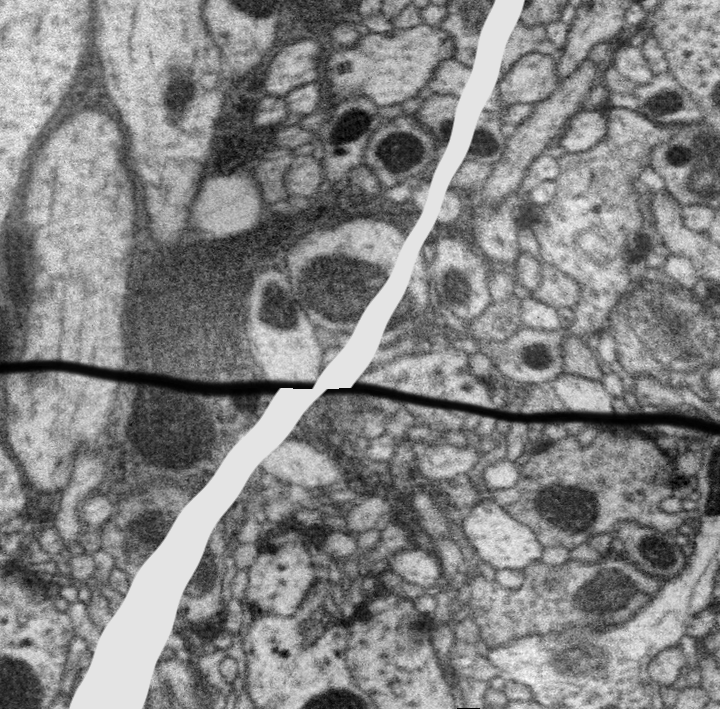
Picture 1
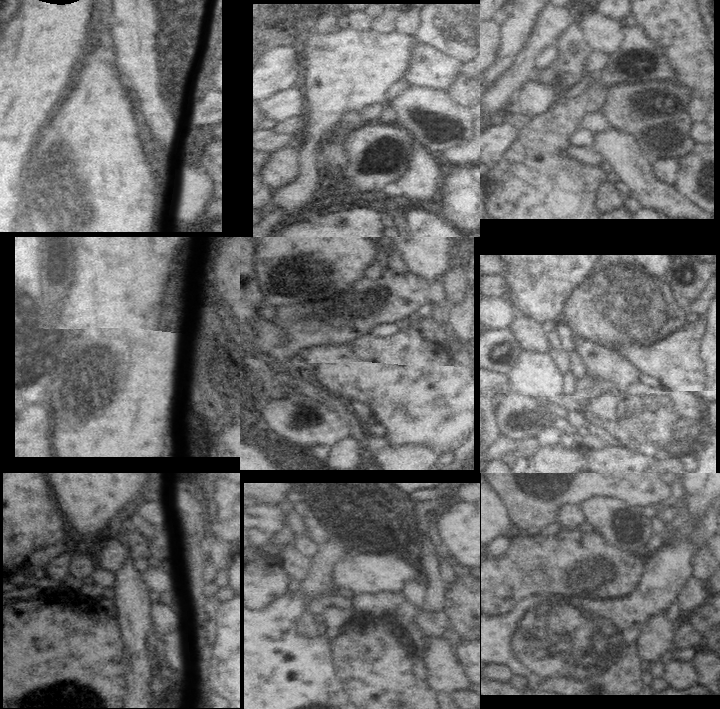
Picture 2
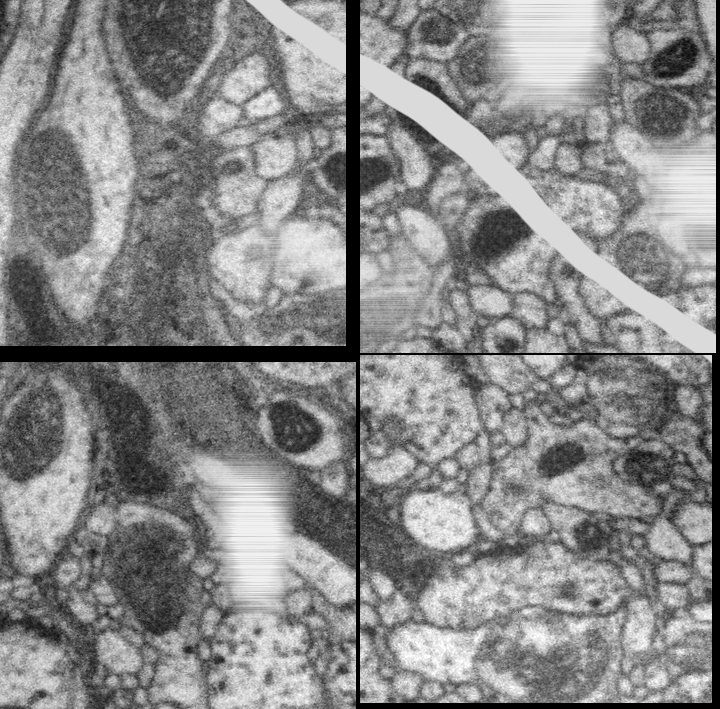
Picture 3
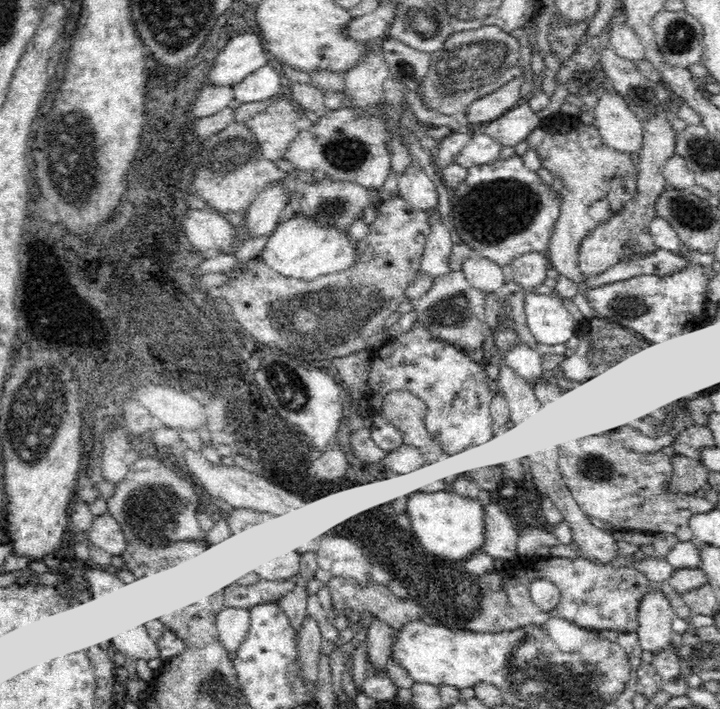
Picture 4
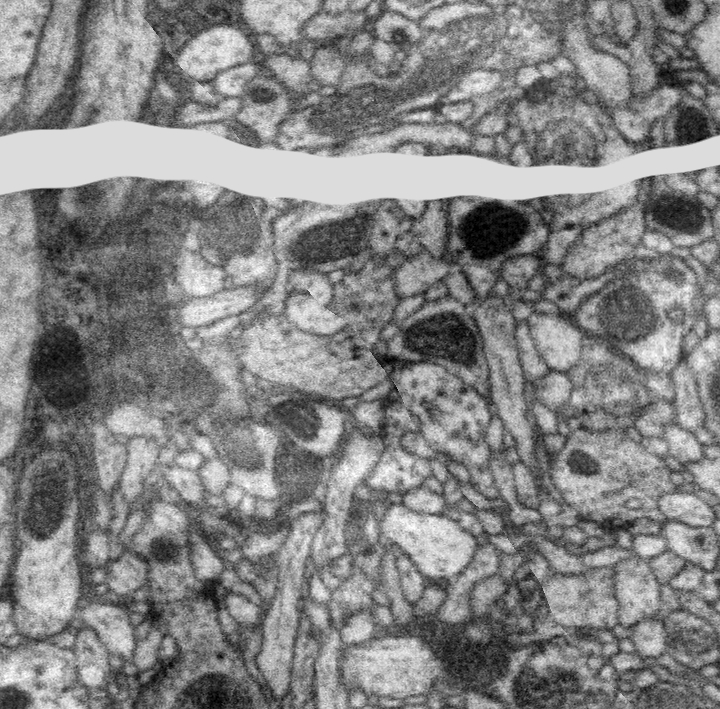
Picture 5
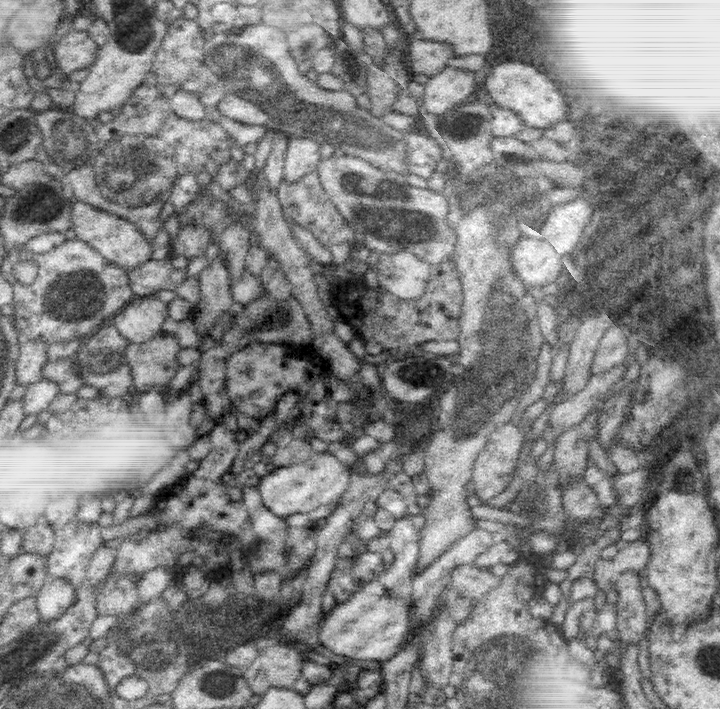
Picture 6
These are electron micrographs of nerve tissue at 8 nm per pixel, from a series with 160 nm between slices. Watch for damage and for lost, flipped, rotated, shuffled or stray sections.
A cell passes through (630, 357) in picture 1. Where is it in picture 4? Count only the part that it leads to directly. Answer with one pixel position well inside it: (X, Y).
(625, 235)

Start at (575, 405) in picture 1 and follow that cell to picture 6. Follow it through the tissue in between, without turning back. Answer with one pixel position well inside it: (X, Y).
(140, 320)

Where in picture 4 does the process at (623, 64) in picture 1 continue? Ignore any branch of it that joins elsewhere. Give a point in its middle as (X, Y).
(627, 45)

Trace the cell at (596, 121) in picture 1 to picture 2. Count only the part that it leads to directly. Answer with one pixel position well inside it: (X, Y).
(535, 98)

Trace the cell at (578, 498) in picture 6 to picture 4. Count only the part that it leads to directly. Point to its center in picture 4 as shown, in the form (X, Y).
(106, 533)

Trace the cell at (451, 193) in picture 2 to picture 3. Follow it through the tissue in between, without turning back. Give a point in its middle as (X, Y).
(449, 180)

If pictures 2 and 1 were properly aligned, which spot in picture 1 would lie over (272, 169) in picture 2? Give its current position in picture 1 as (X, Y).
(278, 171)

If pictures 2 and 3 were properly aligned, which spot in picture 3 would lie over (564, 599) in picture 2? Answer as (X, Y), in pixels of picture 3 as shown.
(541, 619)

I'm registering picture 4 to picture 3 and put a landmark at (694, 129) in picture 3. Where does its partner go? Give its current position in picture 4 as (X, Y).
(687, 121)

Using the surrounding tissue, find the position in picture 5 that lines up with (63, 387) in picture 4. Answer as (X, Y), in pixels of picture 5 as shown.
(82, 449)

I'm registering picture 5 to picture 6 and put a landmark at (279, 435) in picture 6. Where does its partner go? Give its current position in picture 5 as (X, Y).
(440, 482)

